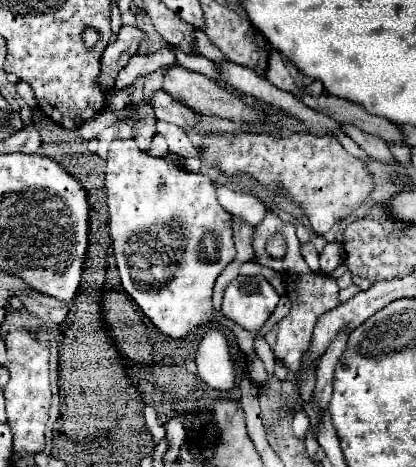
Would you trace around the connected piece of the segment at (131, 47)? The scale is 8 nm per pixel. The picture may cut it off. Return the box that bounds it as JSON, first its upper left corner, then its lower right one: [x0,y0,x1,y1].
[98,26,148,90]

